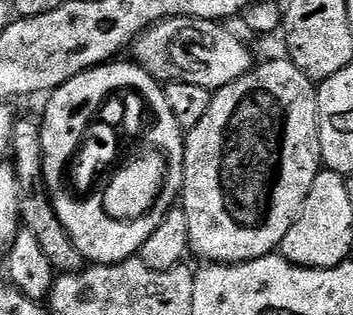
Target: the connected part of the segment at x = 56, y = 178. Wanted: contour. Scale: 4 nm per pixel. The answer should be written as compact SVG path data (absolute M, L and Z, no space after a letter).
M107 62L90 68L64 82L59 88L49 93L46 109L40 115L40 127L42 129L42 155L40 157L40 176L46 179L46 184L52 191L58 192L62 188L62 175L68 172L66 156L70 156L70 148L78 144L78 136L82 133L82 124L86 124L86 116L94 112L94 104L114 88L119 93L126 88L135 88L142 95L142 100L150 109L149 115L168 116L167 99L164 98L164 87L153 76L149 76L136 62L130 64L118 64L119 62Z

